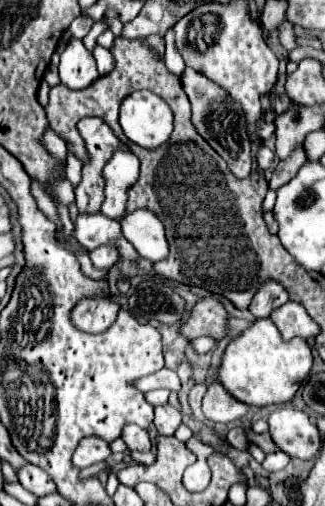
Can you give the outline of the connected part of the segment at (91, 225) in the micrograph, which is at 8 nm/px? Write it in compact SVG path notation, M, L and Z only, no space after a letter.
M79 214L77 222L75 222L75 238L87 250L93 250L101 244L113 244L113 246L117 246L121 256L125 256L129 260L139 258L137 250L123 238L121 224L117 220L109 220L107 216L101 216L101 214L93 214L93 216Z

